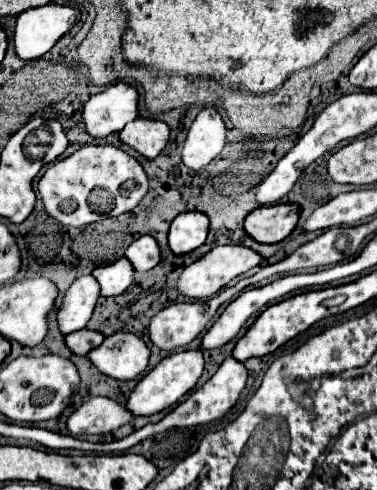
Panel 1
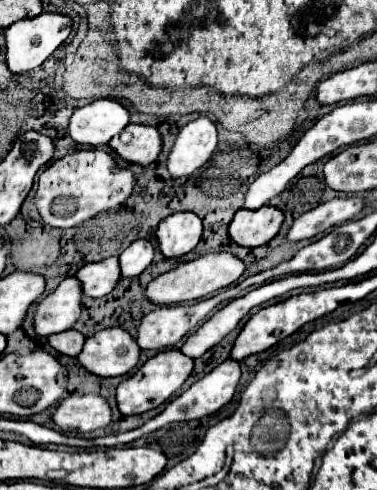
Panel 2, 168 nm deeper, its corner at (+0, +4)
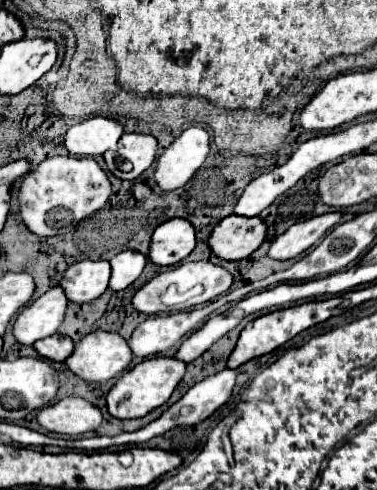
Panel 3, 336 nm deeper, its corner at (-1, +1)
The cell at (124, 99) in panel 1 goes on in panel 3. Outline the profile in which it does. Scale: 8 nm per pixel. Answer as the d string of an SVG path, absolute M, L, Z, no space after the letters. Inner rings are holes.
M89 118L71 126L65 134L65 148L75 156L97 156L113 150L123 134L117 120L111 118Z

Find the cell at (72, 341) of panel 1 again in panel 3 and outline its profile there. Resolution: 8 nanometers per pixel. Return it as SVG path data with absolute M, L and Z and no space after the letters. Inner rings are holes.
M53 334L49 338L37 340L33 344L33 348L39 352L39 356L47 358L47 360L55 360L55 362L65 362L65 358L69 358L69 354L73 352L73 340L69 336L61 336L61 334Z

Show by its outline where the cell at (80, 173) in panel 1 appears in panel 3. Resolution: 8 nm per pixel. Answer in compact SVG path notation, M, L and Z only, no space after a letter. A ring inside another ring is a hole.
M51 156L19 178L19 212L23 224L39 238L71 232L111 196L111 182L93 158Z

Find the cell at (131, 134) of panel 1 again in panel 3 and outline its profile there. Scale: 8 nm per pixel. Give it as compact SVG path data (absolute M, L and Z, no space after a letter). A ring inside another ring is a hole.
M123 134L117 150L103 154L107 168L119 180L135 180L155 160L157 140L149 134Z

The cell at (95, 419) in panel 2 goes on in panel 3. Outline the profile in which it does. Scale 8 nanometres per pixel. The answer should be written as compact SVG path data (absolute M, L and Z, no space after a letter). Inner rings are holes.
M63 398L37 412L37 422L55 434L79 436L101 426L101 412L83 398Z

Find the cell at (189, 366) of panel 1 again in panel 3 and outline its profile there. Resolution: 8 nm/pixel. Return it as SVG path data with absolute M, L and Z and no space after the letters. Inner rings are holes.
M149 358L149 360L143 360L133 370L125 372L115 382L115 386L107 392L105 400L107 400L109 414L115 416L115 418L121 418L121 420L145 416L147 412L159 408L171 396L171 392L181 382L183 374L185 374L185 364L177 362L175 358ZM125 396L129 396L129 400Z

